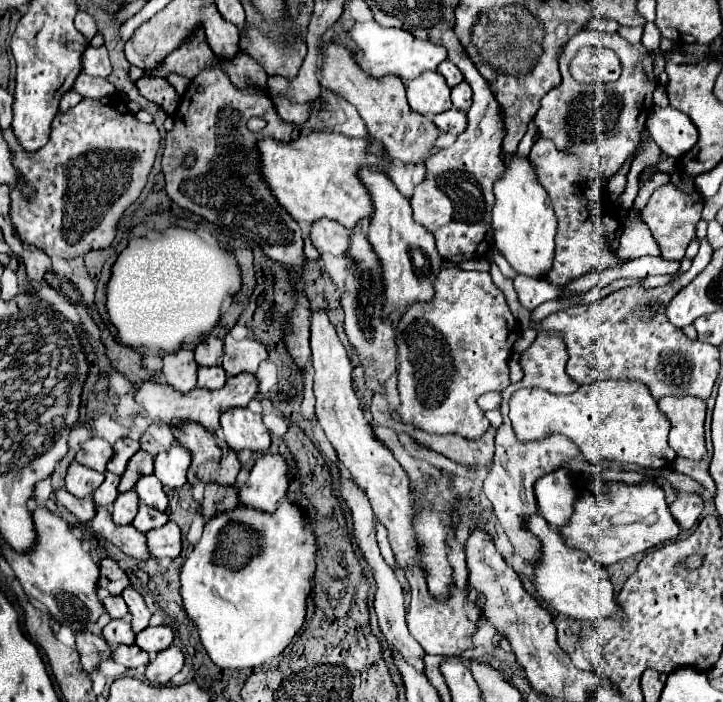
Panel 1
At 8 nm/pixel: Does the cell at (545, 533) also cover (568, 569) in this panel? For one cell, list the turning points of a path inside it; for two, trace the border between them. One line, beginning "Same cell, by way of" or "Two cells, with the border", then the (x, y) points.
Same cell, by way of (559, 561)

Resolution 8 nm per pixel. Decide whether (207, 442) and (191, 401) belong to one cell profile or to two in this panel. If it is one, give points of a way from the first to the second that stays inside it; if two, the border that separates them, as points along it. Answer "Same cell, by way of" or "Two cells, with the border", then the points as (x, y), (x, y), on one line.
Two cells, with the border (172, 428), (178, 427), (184, 422), (192, 421), (197, 423), (197, 425), (202, 425), (208, 432), (215, 433)

